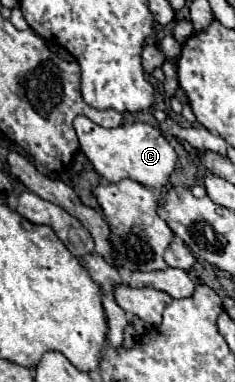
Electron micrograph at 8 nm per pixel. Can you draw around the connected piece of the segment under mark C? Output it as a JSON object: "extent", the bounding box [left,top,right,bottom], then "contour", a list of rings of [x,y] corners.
{"extent":[73,115,177,189],"contour":[[[77,115],[73,125],[83,153],[89,157],[95,171],[103,179],[111,183],[133,179],[149,189],[161,189],[169,181],[169,175],[173,173],[177,163],[177,153],[157,127],[151,127],[147,123],[131,123],[115,129],[105,129],[85,115]]]}

